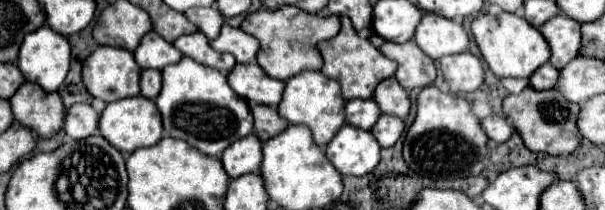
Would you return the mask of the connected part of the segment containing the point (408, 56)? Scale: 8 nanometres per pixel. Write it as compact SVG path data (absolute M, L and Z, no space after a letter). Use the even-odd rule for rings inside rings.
M408 40L404 44L384 42L380 50L382 50L382 54L386 54L388 58L398 62L396 78L406 90L424 88L424 86L430 86L436 80L434 60L428 58L428 54L424 54L416 46L414 40ZM424 62L426 62L426 70L424 70Z

